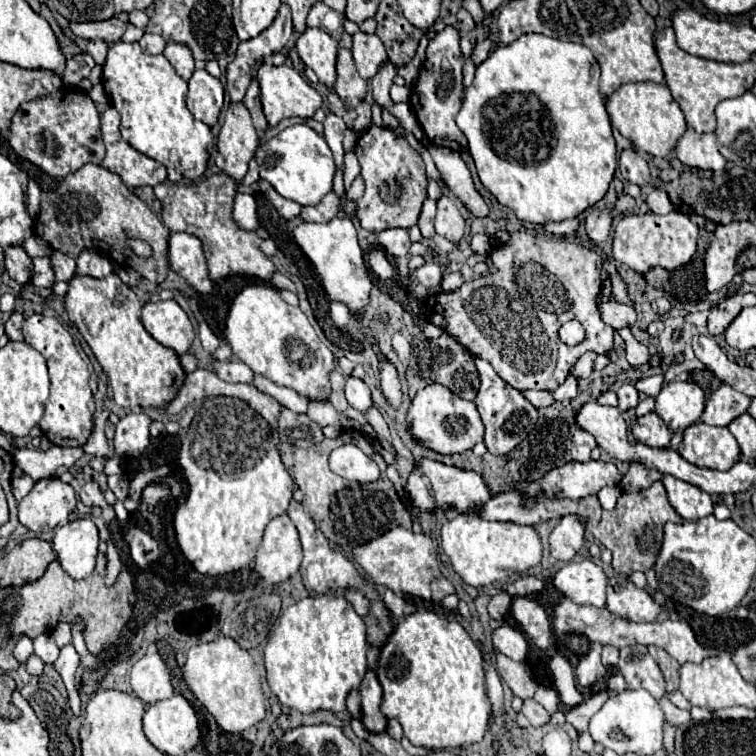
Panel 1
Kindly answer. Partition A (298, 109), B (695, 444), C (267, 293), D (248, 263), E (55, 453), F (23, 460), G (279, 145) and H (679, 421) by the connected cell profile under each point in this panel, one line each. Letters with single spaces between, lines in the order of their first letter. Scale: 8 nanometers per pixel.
A
B
C
D
E F
G
H

